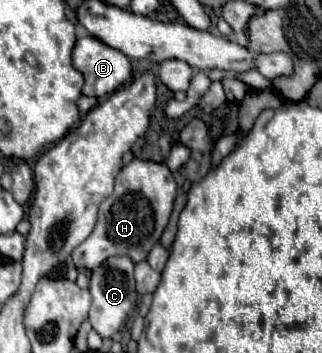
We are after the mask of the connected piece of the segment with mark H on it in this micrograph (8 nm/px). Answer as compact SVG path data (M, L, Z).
M133 158L117 174L113 194L107 196L99 206L99 220L95 224L95 230L73 250L75 266L83 270L95 270L105 262L105 258L117 254L125 254L133 262L145 260L169 222L175 194L177 184L165 164Z

